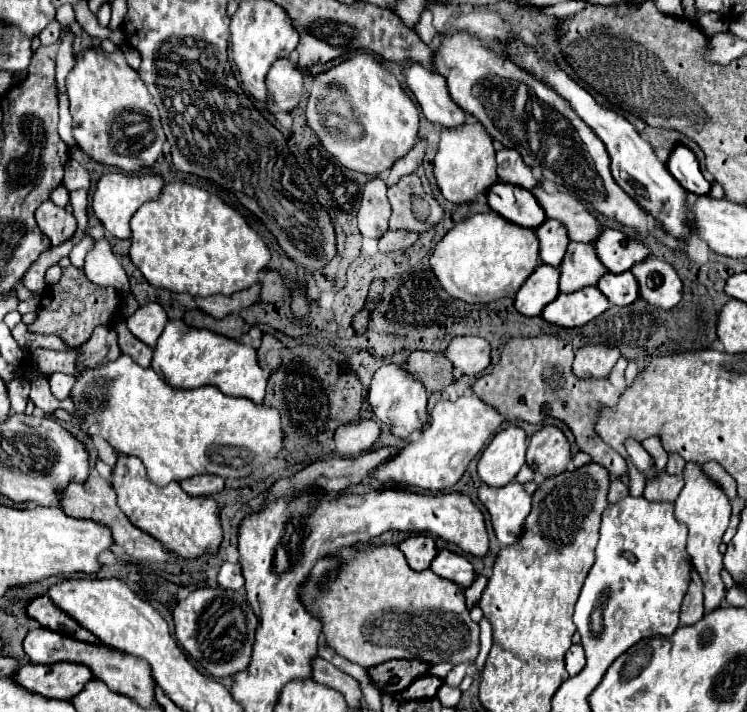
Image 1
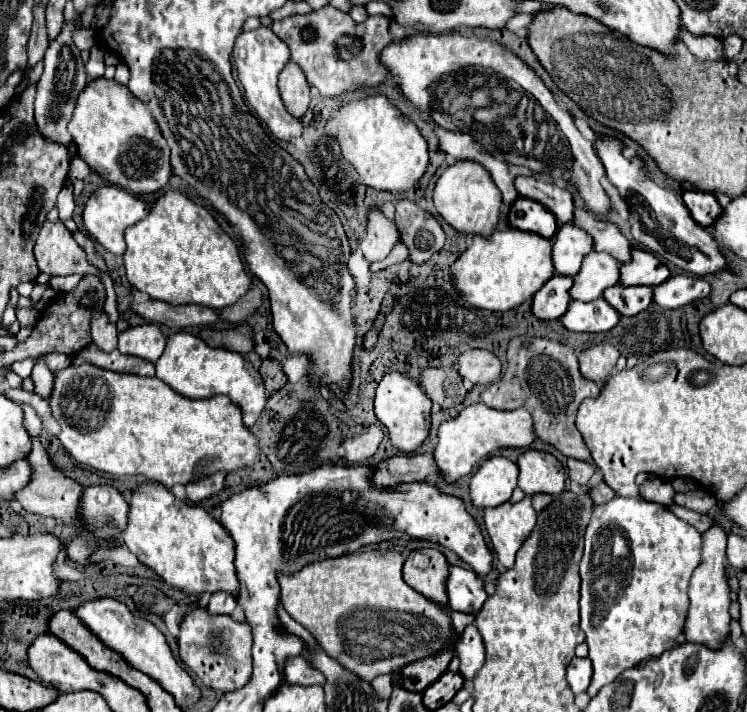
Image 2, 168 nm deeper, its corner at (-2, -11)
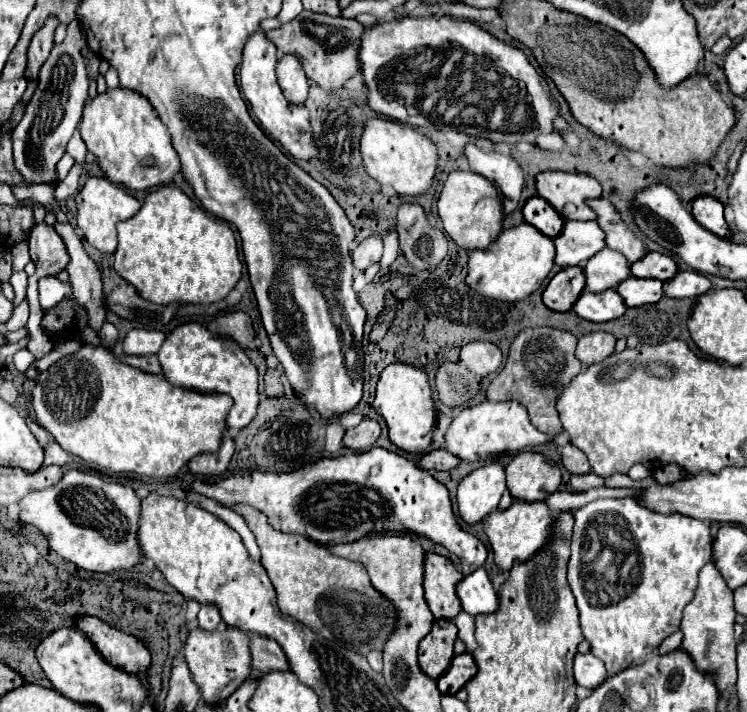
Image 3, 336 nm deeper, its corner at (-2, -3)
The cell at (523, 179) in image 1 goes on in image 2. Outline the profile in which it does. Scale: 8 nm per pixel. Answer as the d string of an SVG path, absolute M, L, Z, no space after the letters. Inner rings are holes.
M516 177L516 189L522 197L534 199L548 207L562 225L572 225L574 221L574 199L568 189L562 189L554 183L536 181L532 177Z

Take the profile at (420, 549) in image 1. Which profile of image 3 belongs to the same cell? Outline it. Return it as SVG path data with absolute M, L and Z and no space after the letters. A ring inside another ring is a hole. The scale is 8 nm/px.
M426 553L424 557L424 591L426 603L436 619L454 619L462 607L456 595L456 583L462 579L462 573L456 571L450 559Z

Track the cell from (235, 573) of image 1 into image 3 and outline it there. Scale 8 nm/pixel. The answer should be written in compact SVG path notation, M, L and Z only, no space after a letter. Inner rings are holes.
M208 605L208 607L202 607L200 613L198 613L198 625L204 627L204 629L214 629L214 627L218 627L220 621L222 621L222 619L220 619L218 607Z

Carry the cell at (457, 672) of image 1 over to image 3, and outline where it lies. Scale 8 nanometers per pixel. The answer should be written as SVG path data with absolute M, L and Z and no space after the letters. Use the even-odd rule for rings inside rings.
M462 611L456 619L454 619L456 627L458 627L458 637L464 641L466 651L472 653L476 649L476 639L474 639L474 617L468 615L466 611Z

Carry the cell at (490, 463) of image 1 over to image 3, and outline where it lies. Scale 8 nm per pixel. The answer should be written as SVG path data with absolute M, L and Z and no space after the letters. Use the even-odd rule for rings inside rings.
M488 463L472 471L458 485L460 517L470 525L478 523L498 507L504 491L506 491L504 465Z

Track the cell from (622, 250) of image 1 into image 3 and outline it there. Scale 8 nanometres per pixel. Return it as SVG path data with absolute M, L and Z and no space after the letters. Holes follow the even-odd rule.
M646 253L642 259L630 265L630 271L634 277L650 277L650 279L660 279L660 281L670 281L678 267L672 257L662 255L662 253Z

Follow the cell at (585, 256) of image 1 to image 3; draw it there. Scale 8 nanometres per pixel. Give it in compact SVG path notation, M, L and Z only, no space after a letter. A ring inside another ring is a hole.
M604 247L604 251L598 251L582 267L584 267L584 275L586 275L586 289L590 293L614 289L620 281L624 281L632 275L628 259L622 253L608 249L608 247Z

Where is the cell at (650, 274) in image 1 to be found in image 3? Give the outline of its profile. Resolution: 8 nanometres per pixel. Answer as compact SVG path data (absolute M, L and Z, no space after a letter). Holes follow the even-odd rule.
M678 271L674 279L670 279L664 285L664 293L672 299L686 299L686 297L698 297L710 289L710 281L706 275L700 275L696 271Z

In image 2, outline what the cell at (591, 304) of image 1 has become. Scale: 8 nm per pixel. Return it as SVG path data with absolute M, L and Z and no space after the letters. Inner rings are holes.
M600 297L590 303L572 301L560 321L568 331L600 333L600 331L610 331L618 323L618 319L620 313L616 313L614 307Z

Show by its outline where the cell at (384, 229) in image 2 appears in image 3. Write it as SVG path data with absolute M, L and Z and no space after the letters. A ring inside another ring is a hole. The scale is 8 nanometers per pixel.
M370 235L360 245L354 247L354 251L352 251L354 267L366 269L372 263L380 261L382 259L382 249L384 249L384 237L382 235Z

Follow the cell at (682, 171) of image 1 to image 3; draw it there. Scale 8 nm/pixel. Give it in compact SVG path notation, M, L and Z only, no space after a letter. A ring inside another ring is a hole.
M708 197L694 199L692 201L692 215L708 231L712 231L720 237L730 237L728 225L724 219L724 205L718 199L708 199Z

